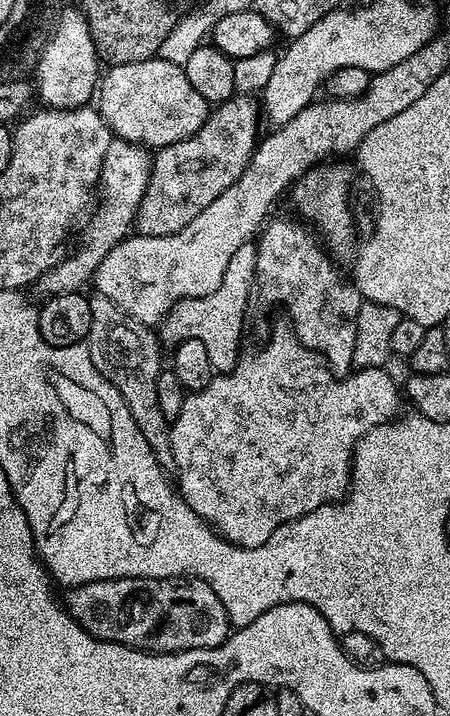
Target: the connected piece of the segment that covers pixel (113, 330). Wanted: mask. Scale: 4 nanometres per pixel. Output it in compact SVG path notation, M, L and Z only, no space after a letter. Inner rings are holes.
M99 294L88 296L90 302L90 334L87 338L90 350L90 362L122 394L122 402L130 410L130 418L134 418L134 426L142 430L142 438L146 438L146 446L152 448L158 466L166 474L175 473L176 463L172 453L172 430L169 420L158 407L158 374L162 371L160 364L160 344L151 327L138 318L134 318L126 310L122 310L110 298Z

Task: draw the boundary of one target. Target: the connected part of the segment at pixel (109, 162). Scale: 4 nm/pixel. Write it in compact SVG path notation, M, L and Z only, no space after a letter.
M117 138L109 139L106 158L102 158L100 163L98 185L99 195L104 197L101 198L92 221L84 228L84 244L78 245L76 252L70 253L69 256L67 253L49 272L40 276L34 288L35 291L41 292L41 297L79 292L87 289L87 284L89 287L102 258L106 258L106 254L110 254L110 250L114 250L114 246L122 243L129 235L151 173L152 162L147 147Z

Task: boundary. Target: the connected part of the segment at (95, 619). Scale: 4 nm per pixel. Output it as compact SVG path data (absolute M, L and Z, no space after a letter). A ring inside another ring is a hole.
M123 576L117 580L86 582L67 589L62 603L72 619L96 640L109 640L137 648L139 652L185 652L199 648L213 648L230 635L226 606L214 594L214 590L197 576Z

